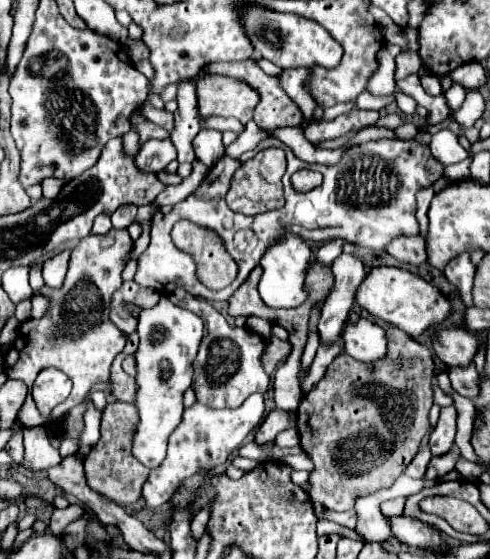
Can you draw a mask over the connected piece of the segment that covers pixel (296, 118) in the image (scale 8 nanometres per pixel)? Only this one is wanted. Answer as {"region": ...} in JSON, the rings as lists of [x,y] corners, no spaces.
{"region":[[[251,59],[239,61],[239,63],[211,63],[205,67],[207,73],[225,73],[231,77],[245,79],[259,91],[259,105],[253,115],[253,121],[261,129],[273,129],[273,127],[283,127],[291,125],[297,127],[303,119],[303,113],[299,107],[279,89],[277,79],[263,73]]]}

